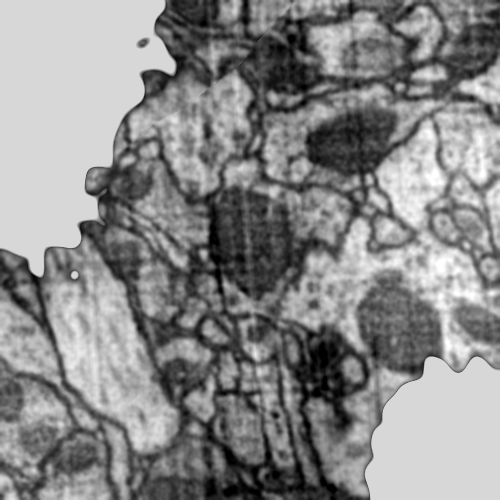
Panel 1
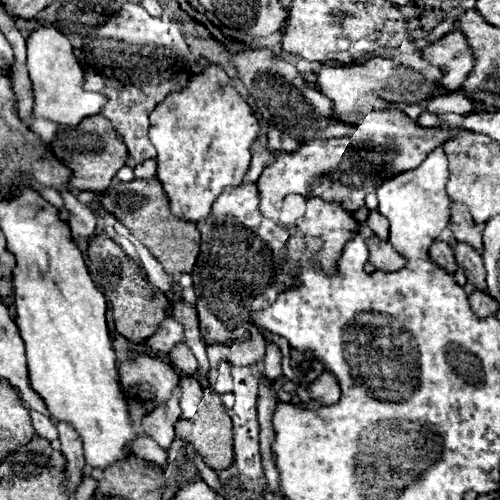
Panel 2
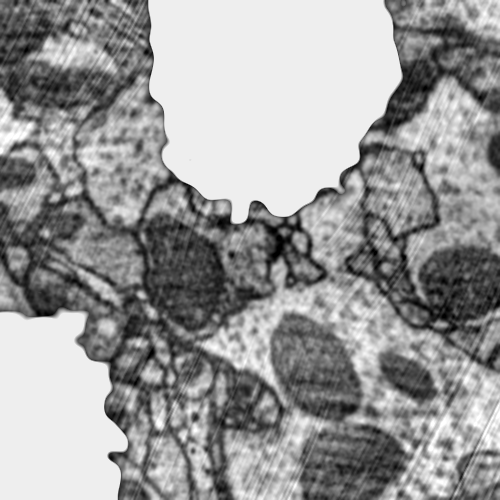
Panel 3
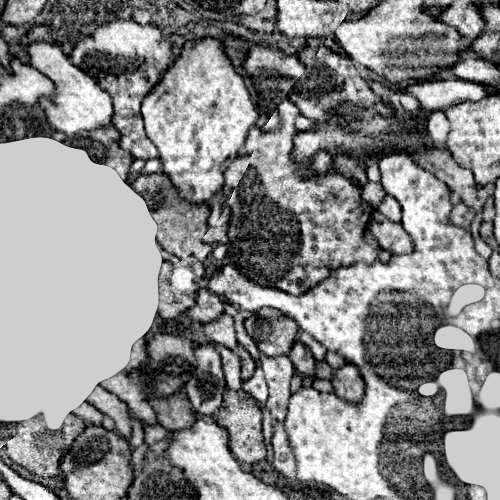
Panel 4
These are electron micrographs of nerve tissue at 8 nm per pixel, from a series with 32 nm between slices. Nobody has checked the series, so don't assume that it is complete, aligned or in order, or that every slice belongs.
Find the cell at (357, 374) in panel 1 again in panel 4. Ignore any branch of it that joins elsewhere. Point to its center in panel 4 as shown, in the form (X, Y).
(349, 384)

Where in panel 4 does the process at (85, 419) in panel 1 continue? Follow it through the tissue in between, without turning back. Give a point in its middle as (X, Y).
(94, 416)

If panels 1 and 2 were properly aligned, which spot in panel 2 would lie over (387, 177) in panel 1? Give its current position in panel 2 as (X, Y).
(391, 201)

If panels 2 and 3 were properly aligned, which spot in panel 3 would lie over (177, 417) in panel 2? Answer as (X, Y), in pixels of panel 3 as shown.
(149, 434)

